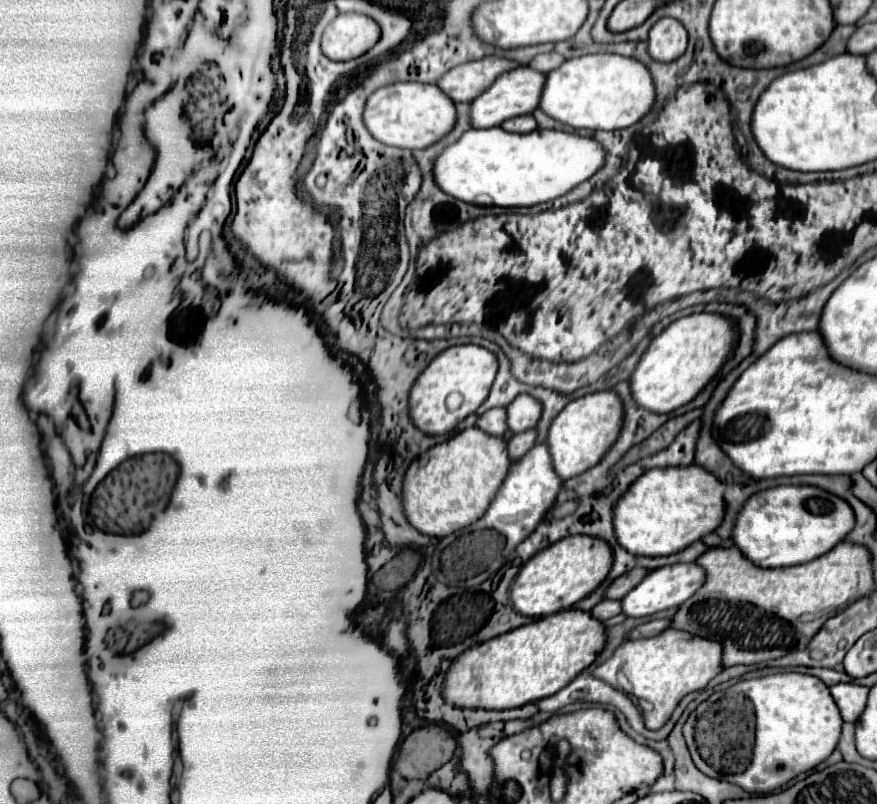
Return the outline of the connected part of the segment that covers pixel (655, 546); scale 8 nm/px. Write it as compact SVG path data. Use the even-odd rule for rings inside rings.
M703 467L649 469L615 503L613 527L619 545L631 555L663 557L679 553L711 533L721 523L723 511L721 483L717 483Z

